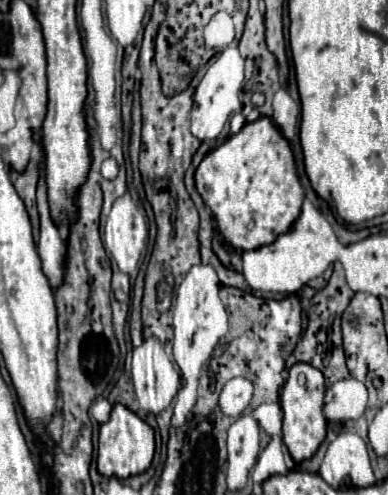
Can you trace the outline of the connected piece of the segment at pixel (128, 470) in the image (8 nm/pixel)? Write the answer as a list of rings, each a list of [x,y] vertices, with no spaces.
[[[113,405],[111,419],[101,425],[99,431],[99,447],[97,447],[97,471],[103,477],[127,479],[143,473],[155,455],[155,435],[153,429],[141,421],[133,411],[125,405]]]

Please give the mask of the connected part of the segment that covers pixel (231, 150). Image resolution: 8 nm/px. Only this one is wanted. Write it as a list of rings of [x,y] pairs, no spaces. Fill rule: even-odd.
[[[271,117],[245,123],[239,133],[211,149],[195,171],[195,187],[211,207],[225,241],[243,251],[273,243],[293,225],[303,203],[289,141]]]

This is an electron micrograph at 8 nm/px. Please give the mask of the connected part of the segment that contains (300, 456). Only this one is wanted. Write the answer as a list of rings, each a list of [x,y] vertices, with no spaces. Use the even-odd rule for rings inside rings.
[[[295,363],[289,369],[289,377],[281,389],[281,411],[283,411],[283,443],[287,445],[291,457],[295,461],[305,461],[315,455],[319,445],[325,439],[325,429],[327,429],[327,419],[323,414],[325,396],[325,379],[321,371],[315,367],[309,367],[309,363]],[[305,375],[305,385],[299,385],[297,377]]]

